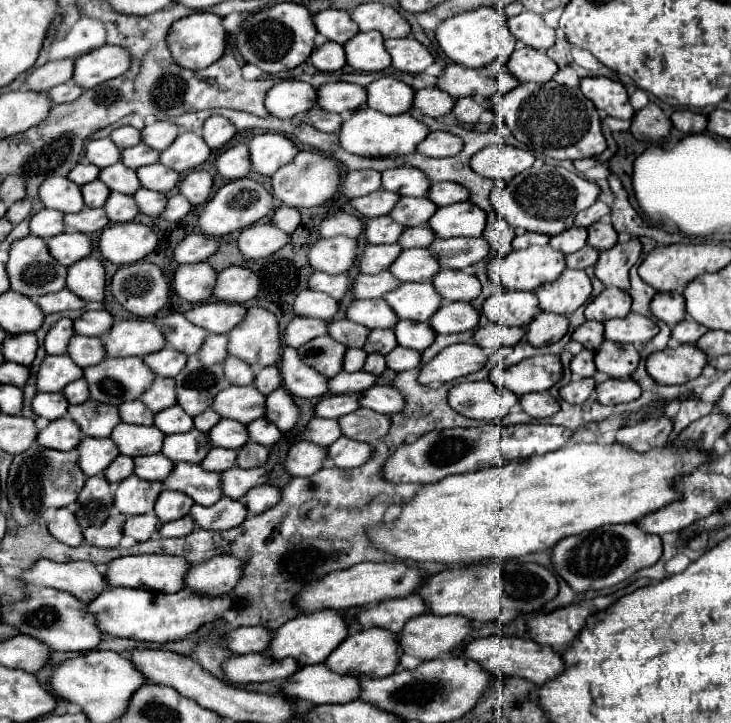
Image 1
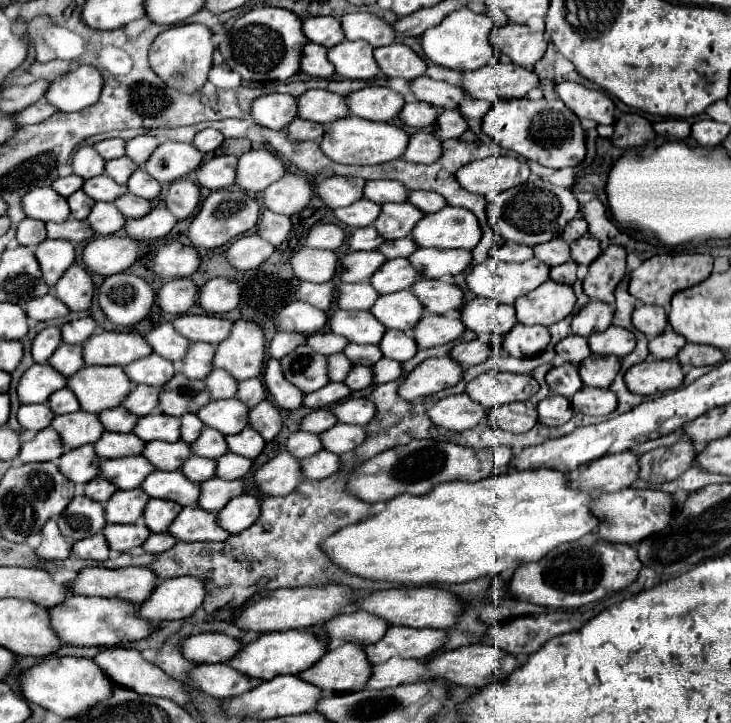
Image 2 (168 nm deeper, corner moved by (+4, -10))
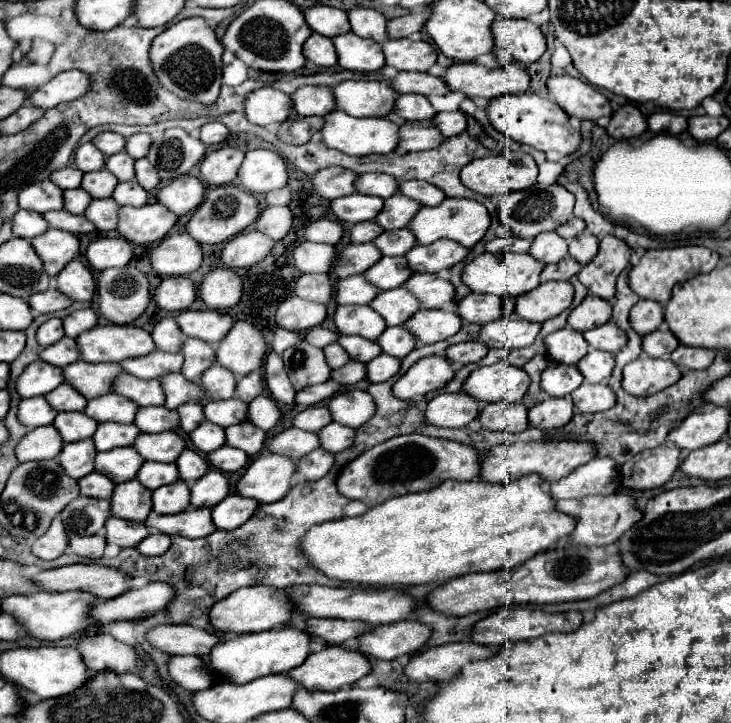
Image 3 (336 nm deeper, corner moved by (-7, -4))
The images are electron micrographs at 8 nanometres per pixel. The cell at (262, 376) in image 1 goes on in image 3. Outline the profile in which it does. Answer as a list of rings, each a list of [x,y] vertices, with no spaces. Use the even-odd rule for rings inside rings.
[[[258,371],[248,373],[236,385],[236,397],[242,399],[242,401],[246,401],[246,403],[254,401],[262,393],[264,393],[264,379],[262,379],[262,375]]]

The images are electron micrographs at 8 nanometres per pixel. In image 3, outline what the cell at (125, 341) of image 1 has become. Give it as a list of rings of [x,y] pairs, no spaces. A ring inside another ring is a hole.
[[[96,325],[76,341],[82,361],[88,363],[120,363],[124,359],[148,355],[156,349],[150,333],[134,325]]]

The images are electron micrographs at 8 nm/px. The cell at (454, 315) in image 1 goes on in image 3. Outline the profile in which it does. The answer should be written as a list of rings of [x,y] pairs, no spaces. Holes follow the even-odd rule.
[[[420,309],[404,323],[420,343],[438,343],[460,331],[462,319],[454,311]]]

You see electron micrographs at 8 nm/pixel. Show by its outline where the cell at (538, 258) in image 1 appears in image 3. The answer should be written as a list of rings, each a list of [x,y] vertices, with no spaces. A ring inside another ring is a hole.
[[[482,253],[480,257],[476,257],[474,261],[470,261],[466,267],[464,267],[464,273],[462,273],[462,281],[474,291],[474,293],[494,293],[494,295],[500,295],[500,297],[520,297],[532,289],[536,289],[540,285],[540,273],[544,271],[544,263],[542,261],[536,261],[530,253],[524,253],[524,255],[516,255],[516,253],[504,253],[502,257],[500,255],[494,255],[494,253]]]

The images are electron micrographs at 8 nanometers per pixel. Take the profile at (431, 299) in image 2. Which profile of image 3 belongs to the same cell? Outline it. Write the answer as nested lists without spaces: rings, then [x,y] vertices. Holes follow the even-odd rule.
[[[414,273],[404,285],[420,299],[422,307],[426,309],[440,309],[444,303],[454,301],[456,295],[456,289],[450,281],[430,273]]]

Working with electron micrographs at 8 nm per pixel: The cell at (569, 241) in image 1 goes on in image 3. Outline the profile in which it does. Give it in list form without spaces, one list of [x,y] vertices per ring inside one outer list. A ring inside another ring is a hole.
[[[540,233],[532,243],[532,255],[544,263],[558,263],[568,257],[568,241],[558,233]]]

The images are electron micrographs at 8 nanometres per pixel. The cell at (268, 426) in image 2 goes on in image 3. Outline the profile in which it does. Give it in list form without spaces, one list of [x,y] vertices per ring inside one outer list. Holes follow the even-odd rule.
[[[260,395],[260,397],[256,397],[250,403],[248,419],[256,427],[260,427],[264,431],[270,431],[278,423],[278,419],[280,419],[280,409],[276,407],[276,401],[270,395]]]

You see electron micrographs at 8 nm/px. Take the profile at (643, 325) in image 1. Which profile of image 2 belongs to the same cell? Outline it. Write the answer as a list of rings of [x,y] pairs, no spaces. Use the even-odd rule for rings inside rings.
[[[607,327],[603,333],[595,333],[587,339],[591,353],[597,355],[629,355],[635,347],[635,335],[623,327]]]

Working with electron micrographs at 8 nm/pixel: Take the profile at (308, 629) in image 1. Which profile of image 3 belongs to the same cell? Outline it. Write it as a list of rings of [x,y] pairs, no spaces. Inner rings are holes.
[[[280,627],[262,633],[246,633],[234,639],[226,639],[208,655],[208,665],[214,673],[218,673],[224,681],[230,683],[248,683],[258,677],[286,673],[306,661],[310,655],[310,635],[306,631],[294,627]]]

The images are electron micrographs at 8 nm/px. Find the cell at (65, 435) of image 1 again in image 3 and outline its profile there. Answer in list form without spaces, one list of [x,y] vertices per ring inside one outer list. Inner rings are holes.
[[[54,425],[36,427],[24,435],[24,439],[16,447],[16,457],[20,463],[26,461],[40,461],[40,459],[54,459],[60,455],[64,441]]]

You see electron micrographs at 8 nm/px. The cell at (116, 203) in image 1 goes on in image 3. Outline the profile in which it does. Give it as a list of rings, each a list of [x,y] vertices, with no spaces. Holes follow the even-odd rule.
[[[112,197],[94,199],[84,215],[96,225],[98,231],[114,231],[116,223],[118,223],[118,209],[120,209],[120,205],[116,201],[112,201]]]

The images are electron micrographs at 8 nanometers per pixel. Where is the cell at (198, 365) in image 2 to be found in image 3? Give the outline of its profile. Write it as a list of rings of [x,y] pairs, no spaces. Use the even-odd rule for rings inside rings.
[[[186,339],[182,345],[182,355],[184,355],[182,373],[184,377],[188,377],[188,381],[198,381],[200,375],[216,363],[216,351],[206,341]]]

